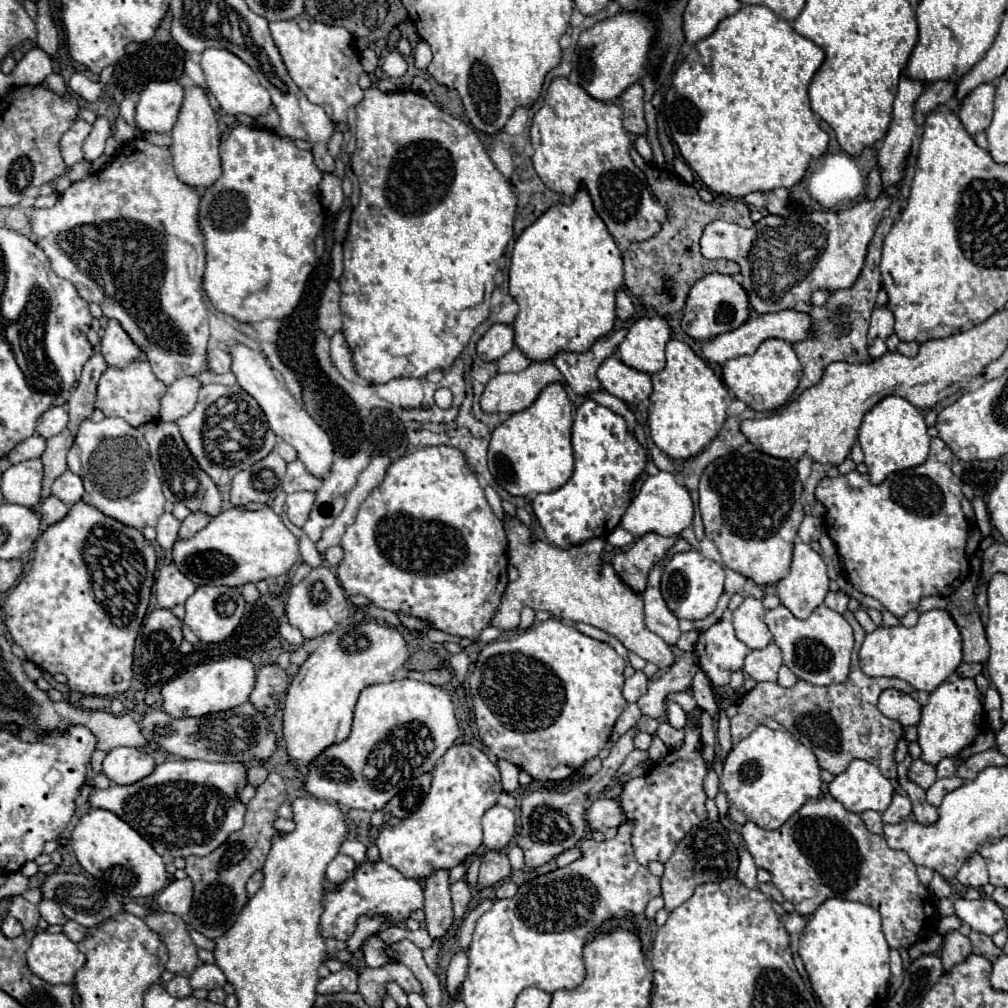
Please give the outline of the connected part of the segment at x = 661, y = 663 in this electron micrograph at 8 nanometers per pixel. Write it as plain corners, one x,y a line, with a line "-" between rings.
506,518
504,530
508,538
508,562
520,572
520,578
506,586
490,626
514,630
518,628
522,606
530,606
532,610
552,612
552,616
560,620
592,624
616,636
630,652
656,664
660,670
674,662
672,648
644,624
642,596
618,578
610,562
602,560
604,538
594,538
570,550
562,550
554,544
534,540
532,530
520,518

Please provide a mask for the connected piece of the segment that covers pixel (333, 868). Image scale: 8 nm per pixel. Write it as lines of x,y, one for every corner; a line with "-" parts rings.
338,854
330,864
328,864
328,870
326,870
326,878
332,882
332,884
342,884
346,882
356,870
356,862
350,858
350,856
344,856
344,854

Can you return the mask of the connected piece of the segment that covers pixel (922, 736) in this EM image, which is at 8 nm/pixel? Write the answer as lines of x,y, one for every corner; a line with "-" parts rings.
952,678
942,682
930,696
928,704
922,708
918,722
918,746
922,750
922,760
936,766
946,756
956,756
960,750
970,746
984,726
984,706
982,694
978,692
974,680

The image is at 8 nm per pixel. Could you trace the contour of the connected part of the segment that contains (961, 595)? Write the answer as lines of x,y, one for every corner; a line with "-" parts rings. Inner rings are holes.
972,572
962,582
962,586
948,598
948,606
946,606
946,610
952,614
952,618
956,620
962,632
962,640
964,640
962,654
964,654
964,662
968,664
984,662
990,652
990,646
984,634
984,624
980,620
978,606
976,606
976,596
974,596
976,578
978,576

